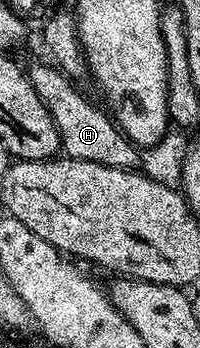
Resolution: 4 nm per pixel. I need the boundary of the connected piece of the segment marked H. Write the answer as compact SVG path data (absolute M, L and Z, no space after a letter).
M51 63L48 64L36 64L33 68L29 67L27 73L34 90L38 90L38 98L42 98L42 106L46 106L46 110L50 110L54 118L63 155L70 160L89 160L115 168L131 169L139 165L141 153L120 131L111 115L103 107L95 108L72 85L75 83L69 77Z

